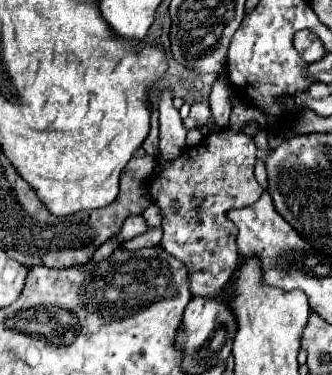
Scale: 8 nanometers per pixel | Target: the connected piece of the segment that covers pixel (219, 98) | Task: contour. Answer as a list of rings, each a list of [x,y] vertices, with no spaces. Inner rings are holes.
[[[218,75],[218,79],[214,81],[214,85],[210,89],[208,103],[210,103],[212,123],[206,123],[206,125],[200,127],[204,137],[228,127],[228,117],[230,117],[230,111],[232,111],[232,93],[230,93],[228,83],[224,81],[224,75]]]

